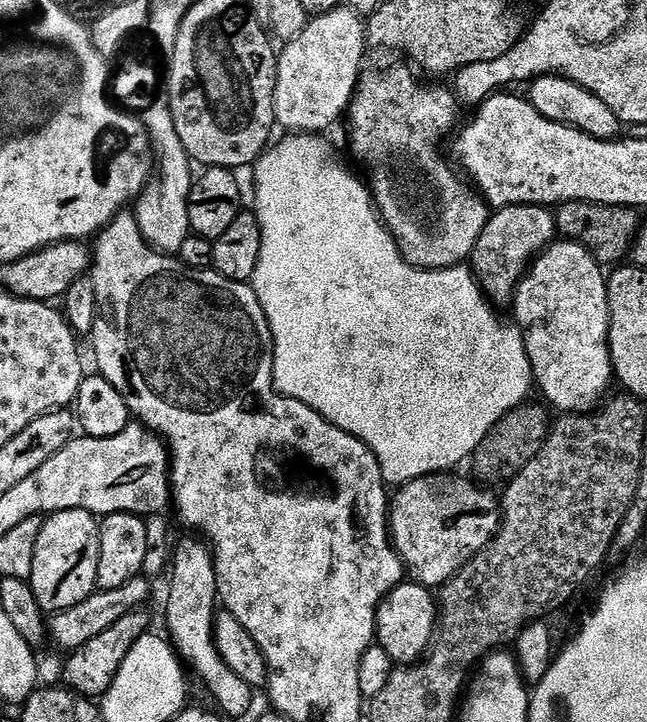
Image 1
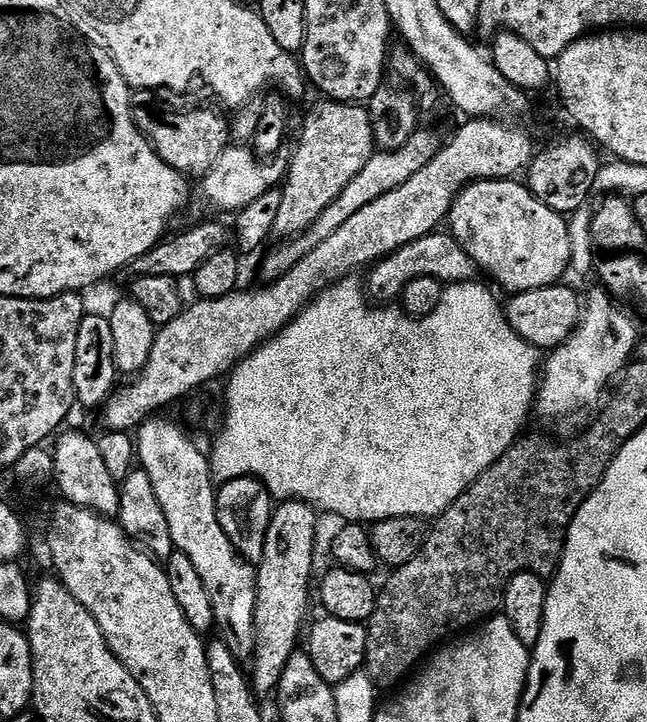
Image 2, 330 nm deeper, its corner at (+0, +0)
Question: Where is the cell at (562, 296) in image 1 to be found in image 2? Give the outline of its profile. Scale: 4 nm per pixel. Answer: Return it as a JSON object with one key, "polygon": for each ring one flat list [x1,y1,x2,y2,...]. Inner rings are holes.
{"polygon":[[475,180,466,184,449,212,448,226,452,236,481,269,489,268,515,294,523,288,547,288,561,279,572,257,570,224,547,201,538,199,523,181]]}

